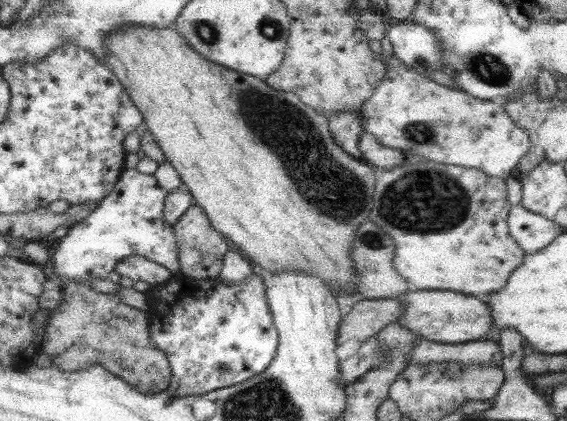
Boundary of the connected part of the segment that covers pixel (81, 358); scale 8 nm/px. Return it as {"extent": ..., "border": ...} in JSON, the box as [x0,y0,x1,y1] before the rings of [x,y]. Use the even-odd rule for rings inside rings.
{"extent":[42,283,172,392],"border":[[[67,283],[63,303],[51,313],[47,331],[42,351],[63,370],[101,364],[141,392],[163,392],[169,387],[172,369],[165,352],[152,341],[149,314],[121,301],[117,293],[100,293],[90,283]]]}

